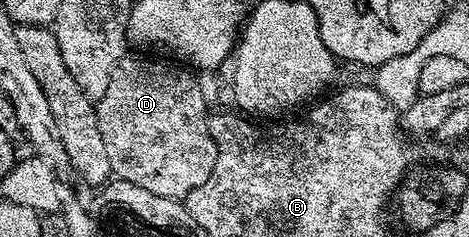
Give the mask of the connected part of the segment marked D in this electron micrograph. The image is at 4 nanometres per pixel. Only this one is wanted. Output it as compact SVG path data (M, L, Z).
M128 54L114 66L110 86L106 86L106 94L102 94L96 104L98 131L102 133L110 166L113 170L124 168L123 179L150 190L150 194L183 201L190 190L196 190L210 178L218 158L218 146L214 146L214 138L210 138L208 129L210 109L204 105L204 92L187 67L160 58L140 59L144 60L135 60Z

